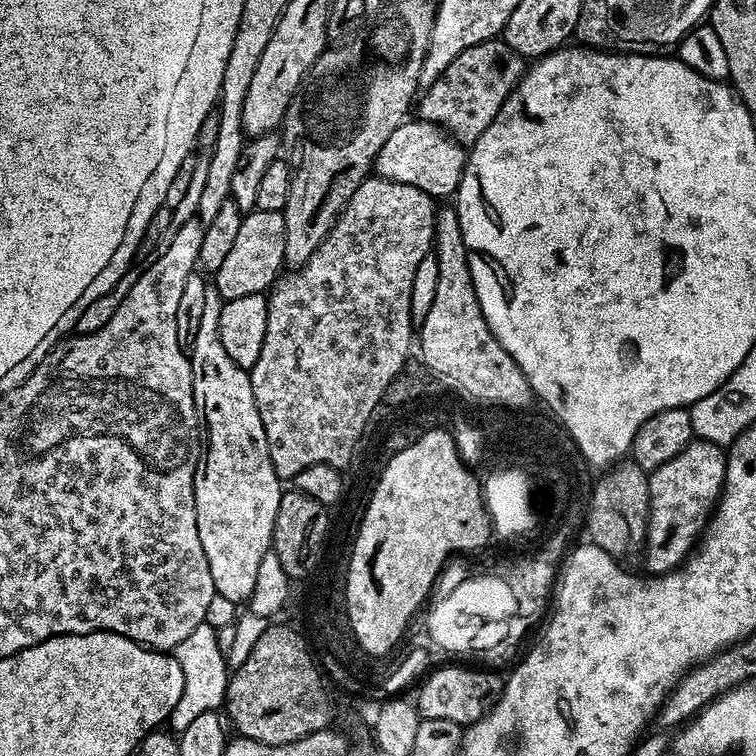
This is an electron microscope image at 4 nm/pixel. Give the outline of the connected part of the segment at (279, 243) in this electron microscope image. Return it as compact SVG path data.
M253 210L243 217L241 226L236 231L237 237L233 244L228 244L224 258L219 259L215 265L214 286L220 291L223 301L234 298L246 298L246 294L267 293L276 283L285 267L284 251L286 250L286 222L283 211L257 211Z

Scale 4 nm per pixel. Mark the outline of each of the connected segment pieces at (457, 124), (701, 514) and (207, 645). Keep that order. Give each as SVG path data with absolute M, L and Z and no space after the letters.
M504 39L478 42L478 46L462 50L462 54L458 54L458 58L454 58L454 62L442 70L440 77L429 88L423 89L418 100L419 119L429 120L443 128L459 144L470 146L478 142L486 126L498 118L498 110L502 110L506 98L516 88L525 71L525 57L510 50Z
M693 439L666 466L658 466L648 477L650 486L650 518L644 539L642 561L649 573L663 574L679 568L692 555L720 499L726 478L728 457L721 445Z
M205 621L196 626L193 633L172 650L172 654L183 668L183 690L177 706L171 711L168 724L173 731L179 732L190 726L199 714L217 711L225 703L230 672L225 653L218 646L217 629Z

